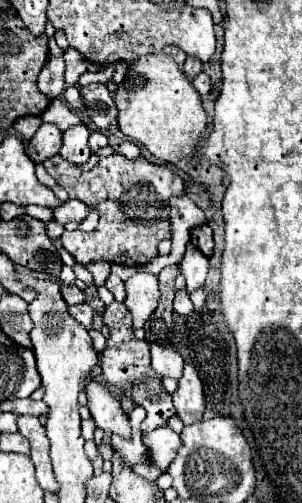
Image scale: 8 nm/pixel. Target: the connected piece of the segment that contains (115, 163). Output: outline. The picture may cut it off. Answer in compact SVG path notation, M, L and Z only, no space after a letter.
M54 155L44 163L46 171L60 187L98 211L98 227L92 233L64 233L62 245L78 263L108 261L120 265L144 265L158 255L158 243L172 237L168 199L184 193L182 179L168 167L152 165L144 157L126 159L122 155L102 157L98 165L84 173Z

